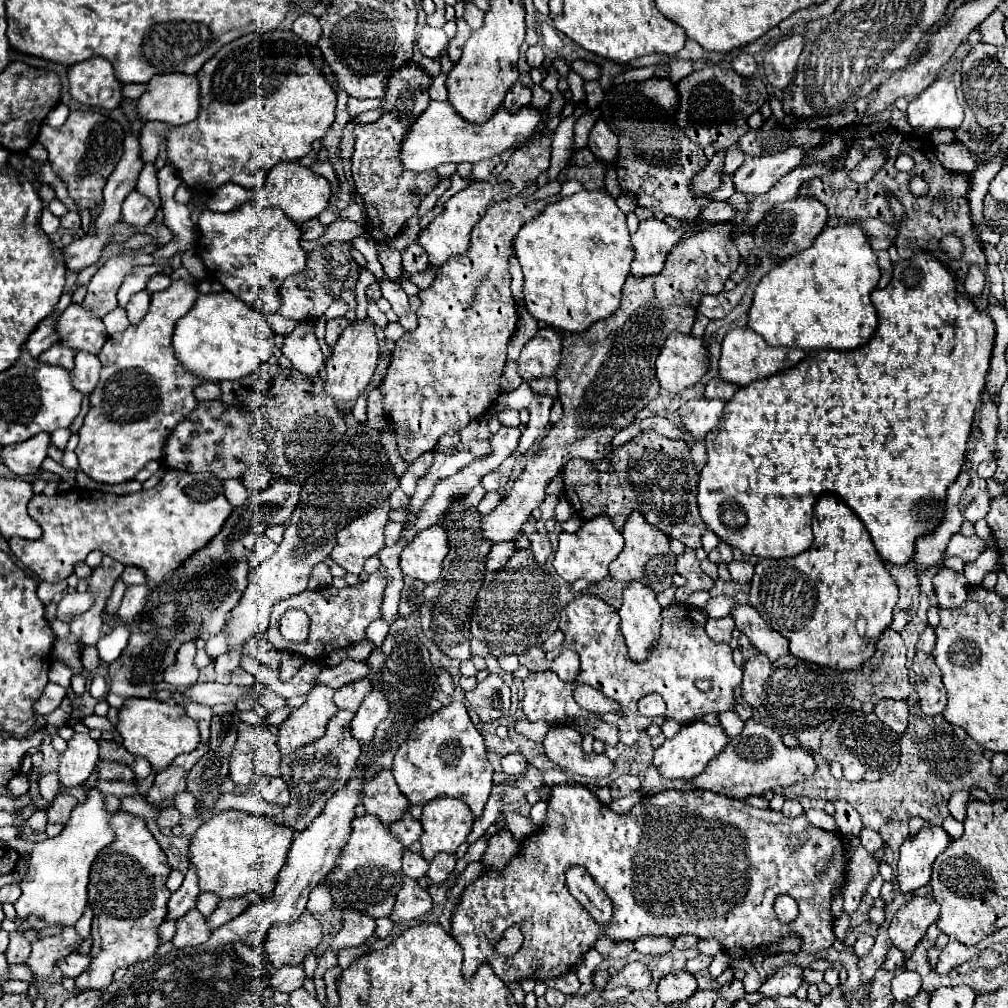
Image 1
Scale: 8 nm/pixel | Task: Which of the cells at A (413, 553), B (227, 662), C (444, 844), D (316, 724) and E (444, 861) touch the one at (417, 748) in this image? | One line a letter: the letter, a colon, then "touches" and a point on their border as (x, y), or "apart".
A: apart
B: apart
C: touches (458, 799)
D: apart
E: apart

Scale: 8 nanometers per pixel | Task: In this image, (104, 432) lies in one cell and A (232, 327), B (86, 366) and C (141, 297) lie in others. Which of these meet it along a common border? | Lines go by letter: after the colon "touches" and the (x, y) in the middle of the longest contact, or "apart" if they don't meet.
A: touches (174, 348)
B: touches (99, 374)
C: touches (146, 312)

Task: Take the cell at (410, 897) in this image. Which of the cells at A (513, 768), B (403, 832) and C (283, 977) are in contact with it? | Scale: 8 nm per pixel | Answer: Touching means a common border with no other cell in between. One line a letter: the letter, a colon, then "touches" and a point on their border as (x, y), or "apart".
A: apart
B: apart
C: apart

